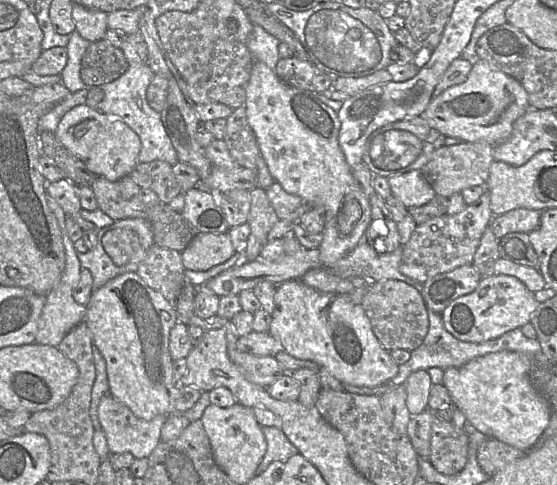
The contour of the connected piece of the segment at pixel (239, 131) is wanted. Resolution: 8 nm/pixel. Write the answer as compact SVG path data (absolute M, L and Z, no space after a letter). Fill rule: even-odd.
M244 106L234 109L226 118L223 141L238 165L251 169L256 174L256 187L266 190L275 182L260 152Z

